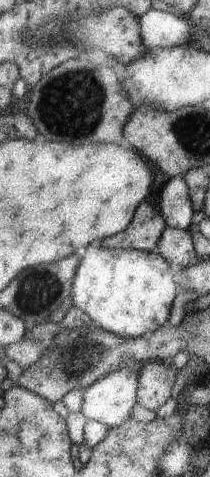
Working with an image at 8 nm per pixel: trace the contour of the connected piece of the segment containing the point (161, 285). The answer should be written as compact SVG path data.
M102 245L98 249L88 248L82 259L73 287L73 305L87 313L100 330L125 338L139 338L152 335L168 323L172 303L178 293L183 291L181 268L174 267L160 254L142 250L110 249Z

